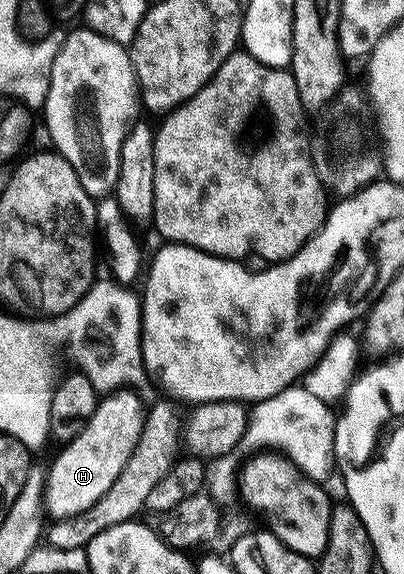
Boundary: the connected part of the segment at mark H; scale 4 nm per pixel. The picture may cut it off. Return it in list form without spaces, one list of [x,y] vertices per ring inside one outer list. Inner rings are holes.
[[[117,390],[107,393],[99,401],[88,420],[83,421],[76,436],[63,445],[52,468],[46,474],[46,512],[49,517],[76,516],[82,510],[94,506],[106,490],[122,474],[128,459],[140,441],[144,430],[146,404],[132,390]]]

